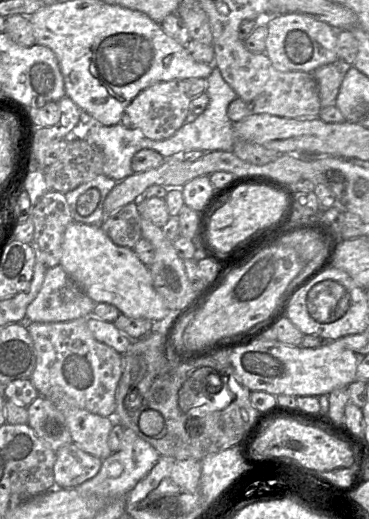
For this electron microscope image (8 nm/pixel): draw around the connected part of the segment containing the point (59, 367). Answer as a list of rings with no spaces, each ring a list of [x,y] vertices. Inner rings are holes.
[[[88,318],[52,323],[26,322],[36,356],[35,368],[29,379],[39,395],[47,394],[49,389],[50,392],[63,391],[78,407],[107,417],[116,409],[122,355],[94,338],[87,325]]]

